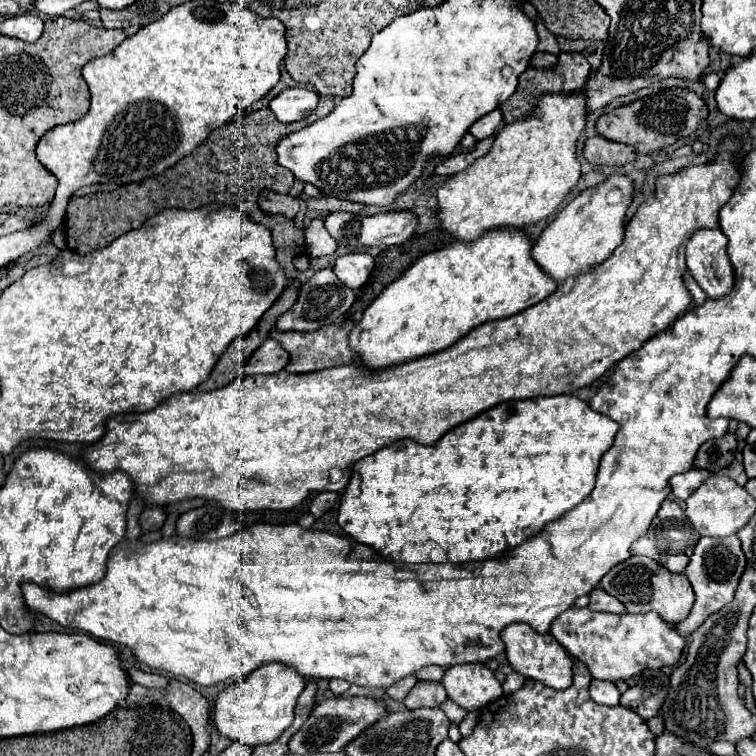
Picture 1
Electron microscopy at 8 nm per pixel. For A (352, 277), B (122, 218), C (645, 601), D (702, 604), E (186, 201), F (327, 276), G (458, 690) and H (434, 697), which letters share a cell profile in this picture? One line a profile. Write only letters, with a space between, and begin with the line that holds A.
A
B E
C
D
F
G
H

